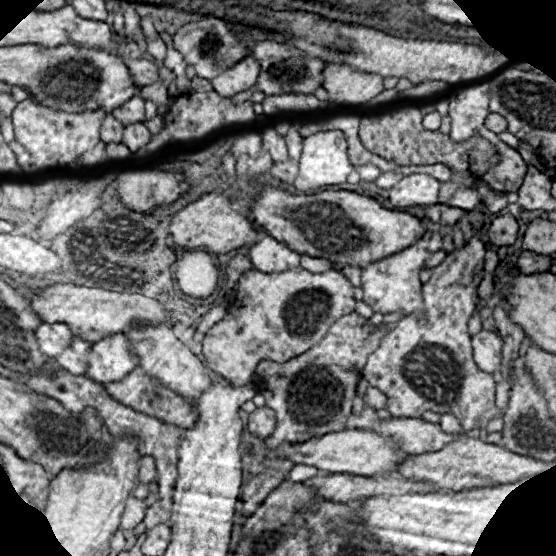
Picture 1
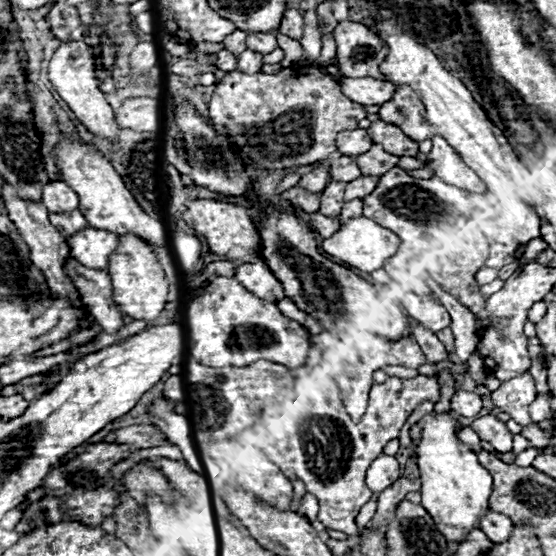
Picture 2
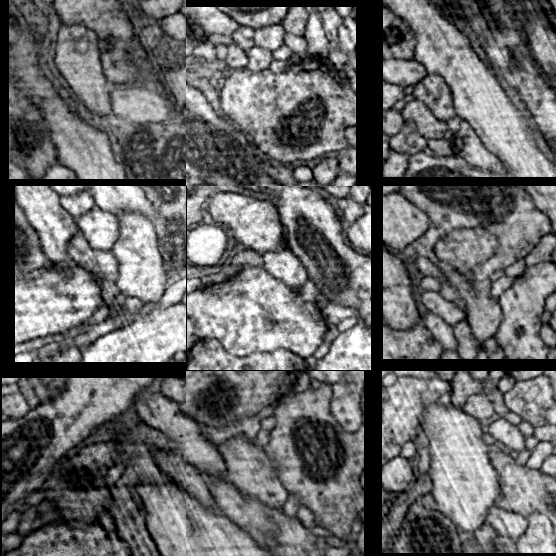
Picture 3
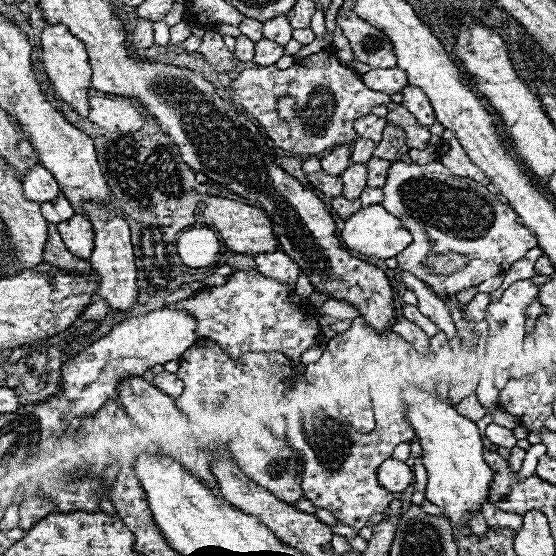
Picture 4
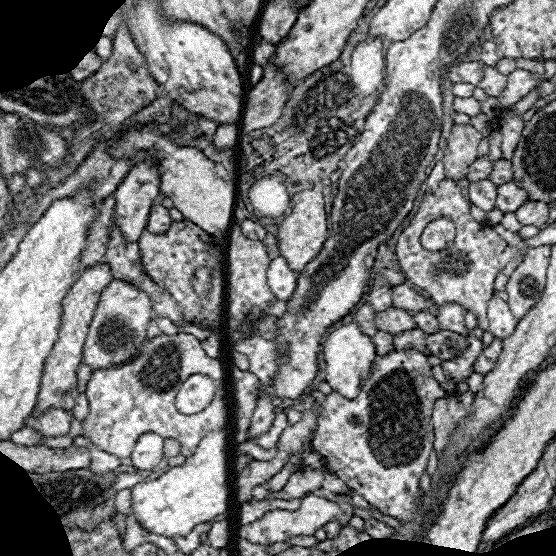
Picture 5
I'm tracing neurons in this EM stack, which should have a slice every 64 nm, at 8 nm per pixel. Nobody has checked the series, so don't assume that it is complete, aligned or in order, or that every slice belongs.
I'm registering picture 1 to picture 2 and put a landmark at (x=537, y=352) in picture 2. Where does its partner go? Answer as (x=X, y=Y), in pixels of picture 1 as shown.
(x=523, y=148)

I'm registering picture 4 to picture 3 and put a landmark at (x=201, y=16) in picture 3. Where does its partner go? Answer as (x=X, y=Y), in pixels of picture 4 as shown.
(x=209, y=12)

